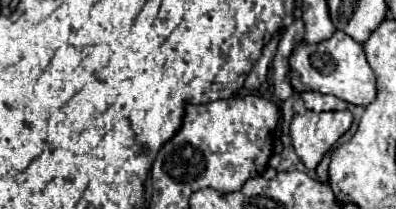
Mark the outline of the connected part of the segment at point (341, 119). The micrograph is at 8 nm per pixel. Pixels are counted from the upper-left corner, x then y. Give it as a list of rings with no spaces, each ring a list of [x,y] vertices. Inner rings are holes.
[[[305,111],[303,115],[295,115],[289,127],[289,135],[297,157],[303,161],[307,169],[315,169],[321,157],[337,143],[337,139],[351,127],[351,123],[353,123],[353,117],[349,111],[327,111],[327,113]]]

